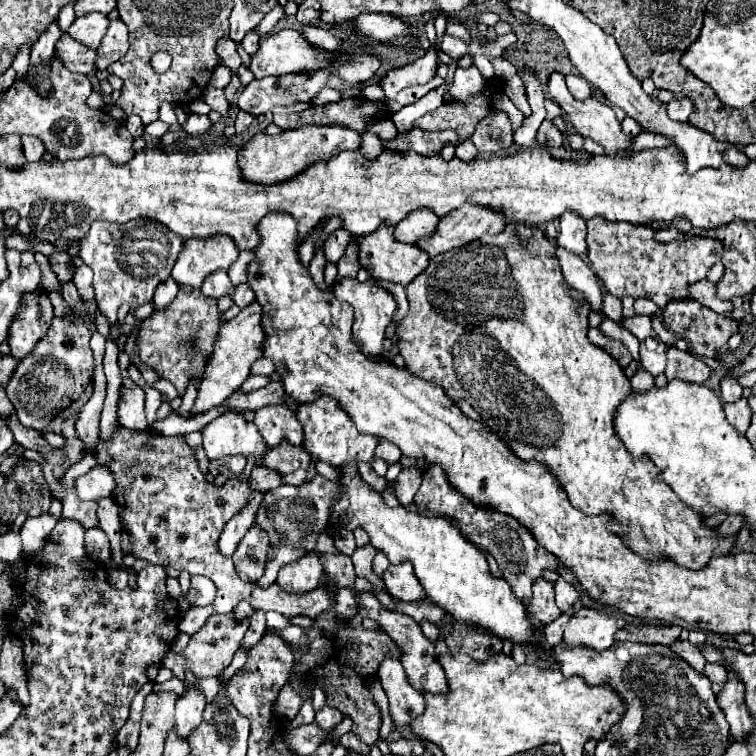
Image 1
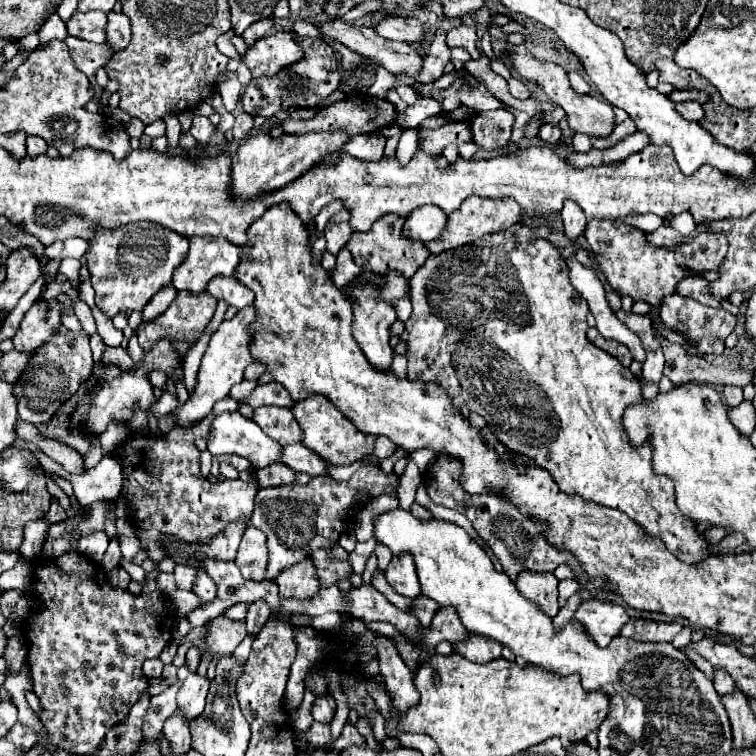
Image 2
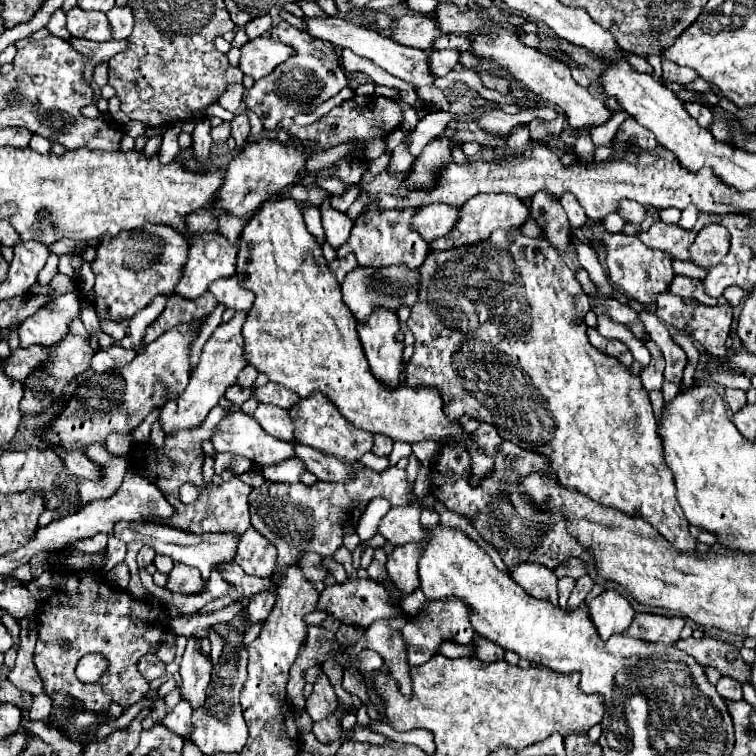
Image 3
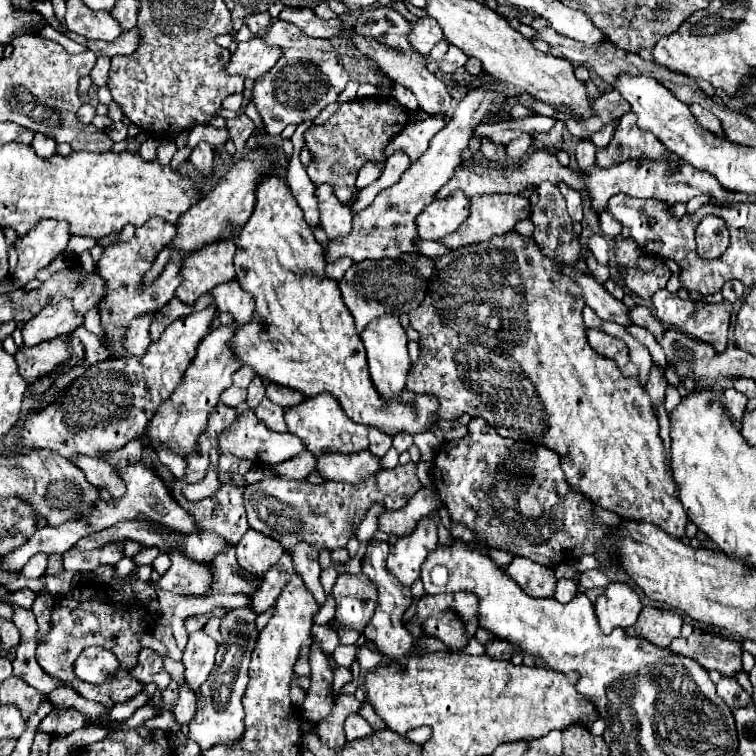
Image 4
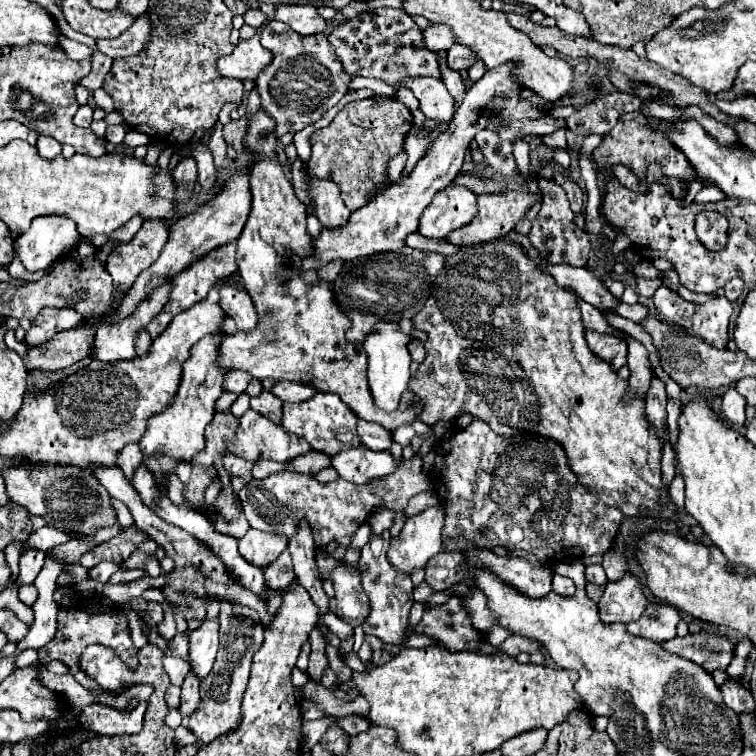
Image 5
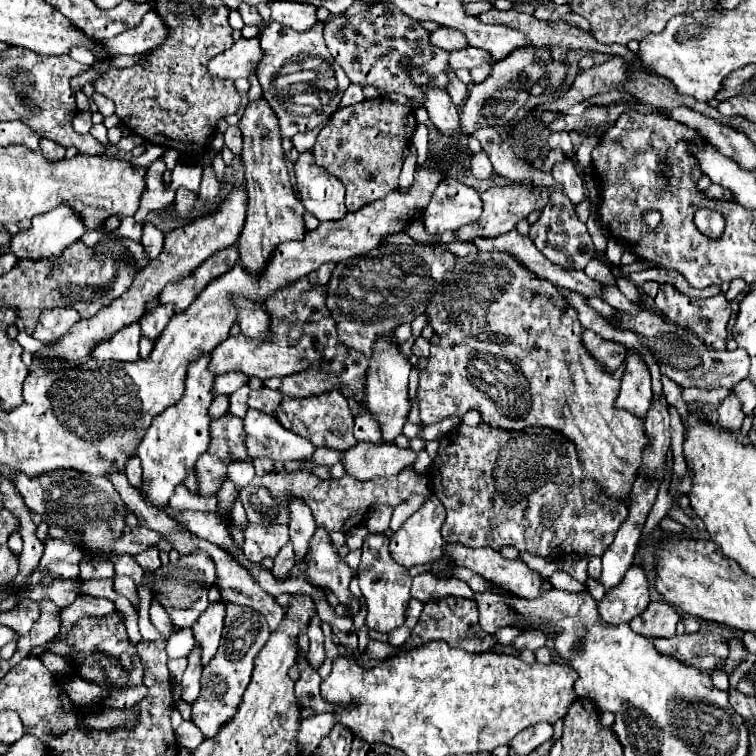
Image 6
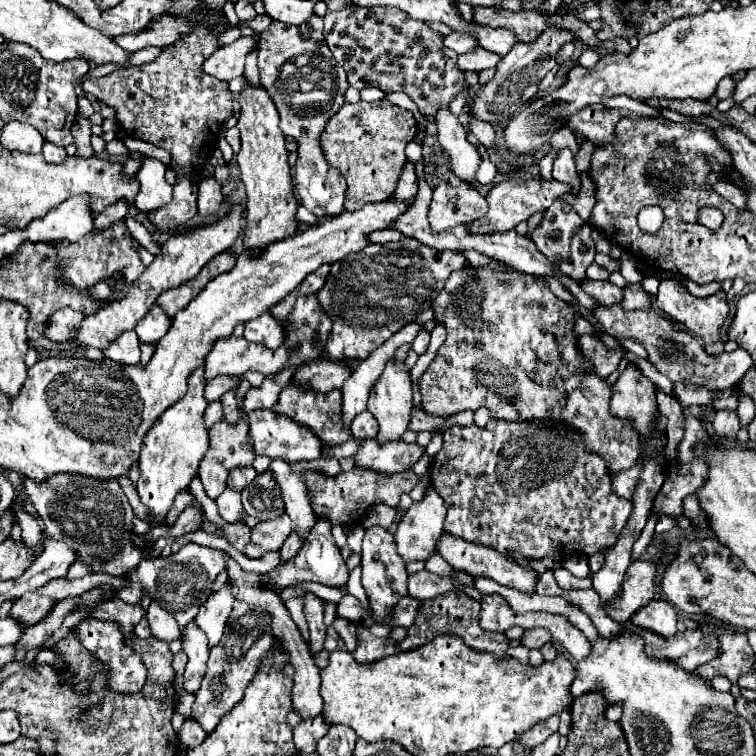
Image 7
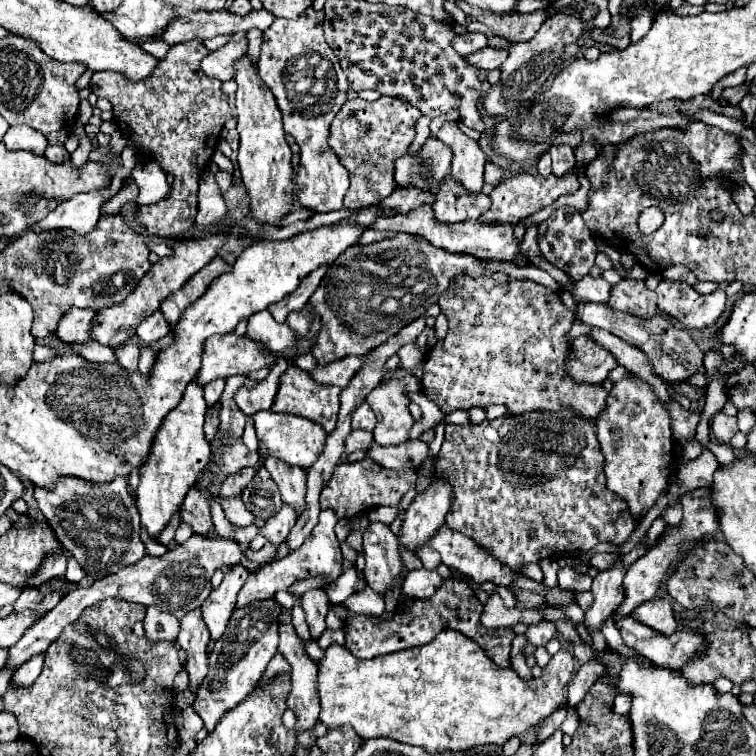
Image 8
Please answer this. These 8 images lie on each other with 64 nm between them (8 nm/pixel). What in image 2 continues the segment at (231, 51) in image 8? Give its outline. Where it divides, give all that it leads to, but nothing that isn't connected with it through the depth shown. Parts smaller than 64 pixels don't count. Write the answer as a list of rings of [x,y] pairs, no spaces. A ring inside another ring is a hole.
[[[274,32],[248,48],[242,60],[252,76],[260,78],[274,76],[282,68],[300,62],[300,58],[304,58],[304,50],[300,50],[298,36],[294,32]]]

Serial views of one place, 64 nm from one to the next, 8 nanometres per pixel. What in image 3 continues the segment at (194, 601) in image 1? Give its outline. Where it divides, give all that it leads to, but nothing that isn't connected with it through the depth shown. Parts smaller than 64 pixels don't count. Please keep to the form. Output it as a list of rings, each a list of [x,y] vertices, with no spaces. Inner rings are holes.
[[[119,521],[113,528],[113,535],[123,540],[125,543],[132,541],[142,542],[156,551],[156,554],[170,556],[174,562],[190,564],[196,566],[202,574],[204,586],[210,580],[210,570],[218,562],[230,562],[236,556],[236,544],[240,542],[240,536],[234,532],[222,532],[222,534],[200,534],[194,536],[190,532],[180,532],[176,528],[160,526],[152,522],[128,522]]]

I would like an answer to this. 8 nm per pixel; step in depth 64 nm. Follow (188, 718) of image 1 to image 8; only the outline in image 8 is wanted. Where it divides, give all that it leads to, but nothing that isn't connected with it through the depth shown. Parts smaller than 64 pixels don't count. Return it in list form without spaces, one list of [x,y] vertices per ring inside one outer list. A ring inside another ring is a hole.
[[[240,564],[232,566],[226,572],[222,584],[218,588],[214,588],[210,592],[210,596],[206,598],[206,602],[200,606],[202,620],[204,620],[212,640],[218,640],[224,634],[226,624],[236,608],[236,594],[240,592],[240,588],[248,580],[248,576],[250,576],[250,572],[244,566],[240,566]]]

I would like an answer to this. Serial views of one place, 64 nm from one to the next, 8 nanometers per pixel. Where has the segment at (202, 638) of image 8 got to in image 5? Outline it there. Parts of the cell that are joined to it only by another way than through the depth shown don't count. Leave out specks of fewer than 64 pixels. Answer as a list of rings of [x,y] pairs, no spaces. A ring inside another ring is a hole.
[[[194,674],[186,676],[186,680],[182,684],[182,696],[180,696],[180,708],[178,708],[178,712],[182,716],[190,716],[198,708],[198,704],[200,704],[198,684],[200,684],[200,680]]]

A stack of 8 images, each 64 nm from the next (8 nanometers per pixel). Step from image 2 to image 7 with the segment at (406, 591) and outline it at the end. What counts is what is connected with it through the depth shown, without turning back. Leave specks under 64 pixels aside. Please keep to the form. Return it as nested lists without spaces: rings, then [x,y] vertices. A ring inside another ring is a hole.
[[[430,488],[422,502],[412,504],[398,524],[394,534],[396,550],[402,560],[428,560],[436,554],[436,544],[442,536],[442,524],[446,516],[444,500],[434,488]]]

